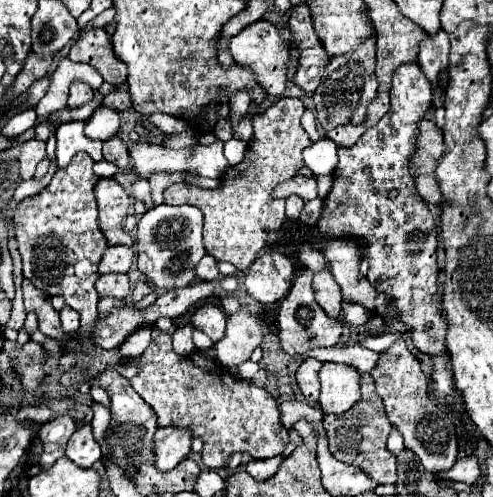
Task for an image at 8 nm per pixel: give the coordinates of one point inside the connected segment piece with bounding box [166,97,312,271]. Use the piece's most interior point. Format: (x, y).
(238, 218)

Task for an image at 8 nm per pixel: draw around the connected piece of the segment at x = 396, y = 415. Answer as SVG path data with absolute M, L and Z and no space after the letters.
M396 339L386 351L380 353L378 363L374 367L374 371L370 373L374 377L378 395L382 397L384 405L386 405L386 413L390 423L400 431L400 435L404 437L404 445L406 449L414 451L418 455L418 459L422 461L424 469L430 471L432 475L440 475L444 471L448 471L454 463L456 463L456 455L458 455L458 435L456 435L456 427L452 423L452 417L448 415L448 411L444 411L442 407L436 405L436 401L432 399L432 395L428 393L428 377L422 373L420 369L420 361L414 357L414 353L408 349L408 345L404 343L404 339Z

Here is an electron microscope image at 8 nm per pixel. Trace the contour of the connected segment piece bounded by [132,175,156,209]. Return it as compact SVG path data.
M136 177L136 181L132 183L132 193L134 193L134 199L142 201L146 205L146 209L152 209L156 203L152 201L152 193L150 193L150 185L144 177Z

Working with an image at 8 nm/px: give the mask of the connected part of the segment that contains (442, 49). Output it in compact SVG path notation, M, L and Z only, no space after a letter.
M440 31L434 37L426 35L426 39L422 41L422 47L420 47L418 65L422 67L424 75L432 83L434 107L442 107L444 99L446 99L444 89L440 87L440 77L442 77L442 71L448 67L448 51L450 51L450 43L448 43L446 31Z

